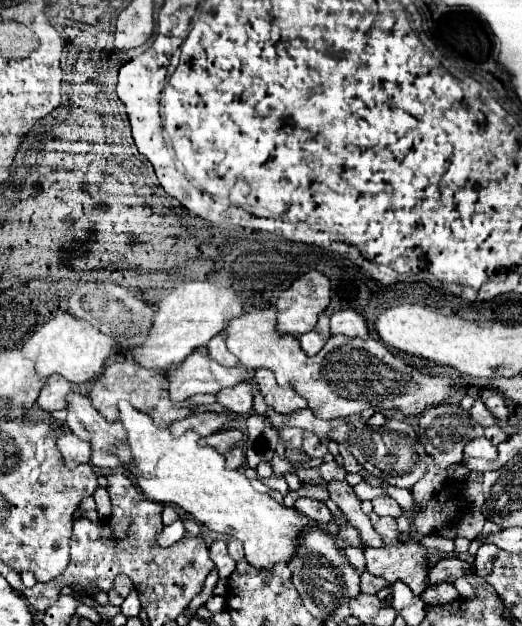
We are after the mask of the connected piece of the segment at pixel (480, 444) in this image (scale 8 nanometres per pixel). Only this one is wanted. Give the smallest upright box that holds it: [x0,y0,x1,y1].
[464,436,498,460]

